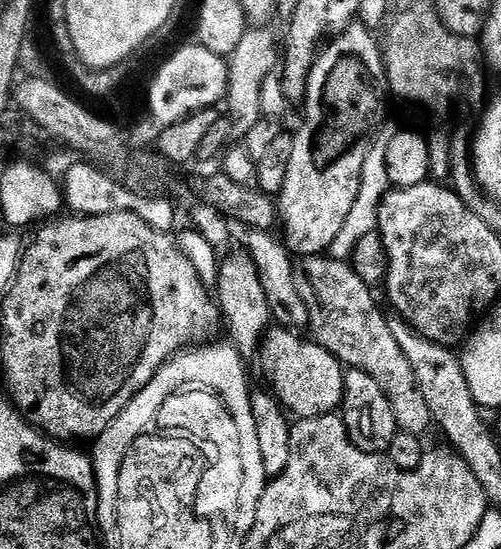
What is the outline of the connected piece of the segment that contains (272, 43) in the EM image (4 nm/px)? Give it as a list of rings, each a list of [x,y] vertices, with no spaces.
[[[248,27],[245,28],[244,34],[242,35],[242,43],[238,43],[238,47],[234,47],[234,51],[230,56],[227,57],[228,62],[228,96],[226,98],[226,106],[228,105],[228,118],[226,118],[226,124],[228,127],[228,132],[231,134],[233,138],[236,139],[242,139],[246,136],[246,134],[250,131],[250,127],[254,127],[254,123],[258,123],[262,119],[262,95],[264,91],[264,87],[266,82],[271,78],[272,76],[272,68],[277,68],[278,62],[281,60],[282,53],[281,50],[278,48],[278,43],[276,47],[276,37],[274,34],[271,33],[271,28],[268,27]]]

